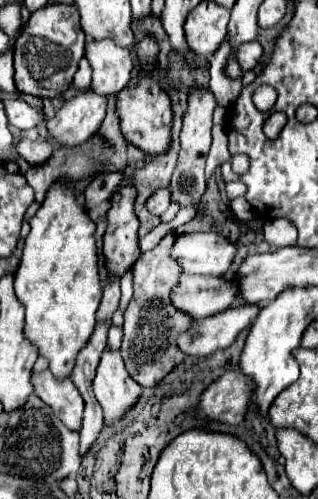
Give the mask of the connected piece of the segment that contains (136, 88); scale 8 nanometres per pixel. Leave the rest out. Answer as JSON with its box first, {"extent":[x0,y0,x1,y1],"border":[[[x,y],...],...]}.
{"extent":[117,74,173,156],"border":[[[137,74],[131,78],[129,86],[117,96],[117,110],[121,118],[121,132],[127,142],[141,148],[149,156],[165,154],[171,146],[171,126],[173,126],[173,110],[171,100],[165,90],[159,88],[153,76]]]}

